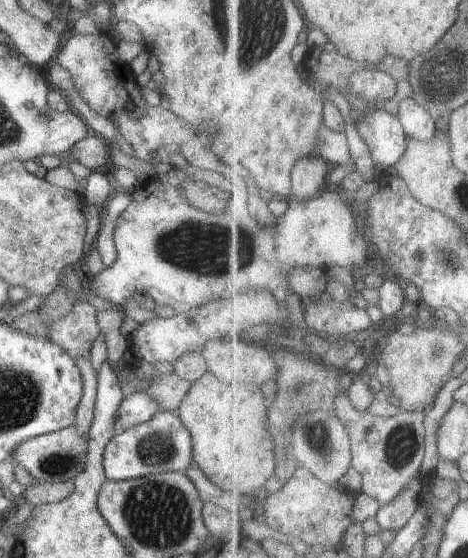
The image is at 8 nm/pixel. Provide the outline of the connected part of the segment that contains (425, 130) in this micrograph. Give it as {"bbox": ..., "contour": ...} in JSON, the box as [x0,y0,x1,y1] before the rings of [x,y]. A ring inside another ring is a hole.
{"bbox":[399,97,439,142],"contour":[[[416,97],[402,101],[399,116],[410,138],[430,142],[434,137],[438,137],[439,129],[432,113]]]}

